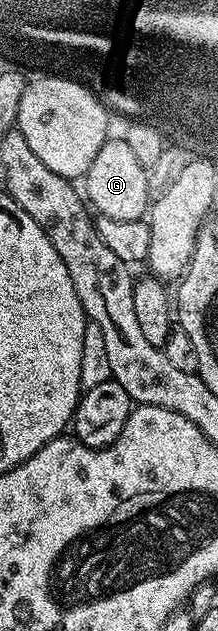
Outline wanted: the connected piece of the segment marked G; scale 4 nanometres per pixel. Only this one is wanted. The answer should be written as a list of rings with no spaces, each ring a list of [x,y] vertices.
[[[107,138],[100,153],[96,153],[96,161],[92,161],[88,173],[84,176],[85,198],[95,212],[99,211],[97,214],[101,218],[112,221],[136,221],[147,214],[151,204],[148,197],[147,172],[147,168],[142,167],[140,161],[136,161],[136,153],[132,153],[132,148],[126,144],[125,138]]]

